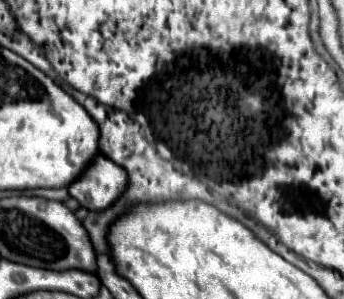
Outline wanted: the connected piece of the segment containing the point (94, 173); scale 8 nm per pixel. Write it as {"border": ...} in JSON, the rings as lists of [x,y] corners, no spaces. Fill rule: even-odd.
{"border":[[[105,155],[95,157],[83,171],[79,181],[73,181],[67,191],[87,209],[109,207],[127,187],[127,173]]]}

